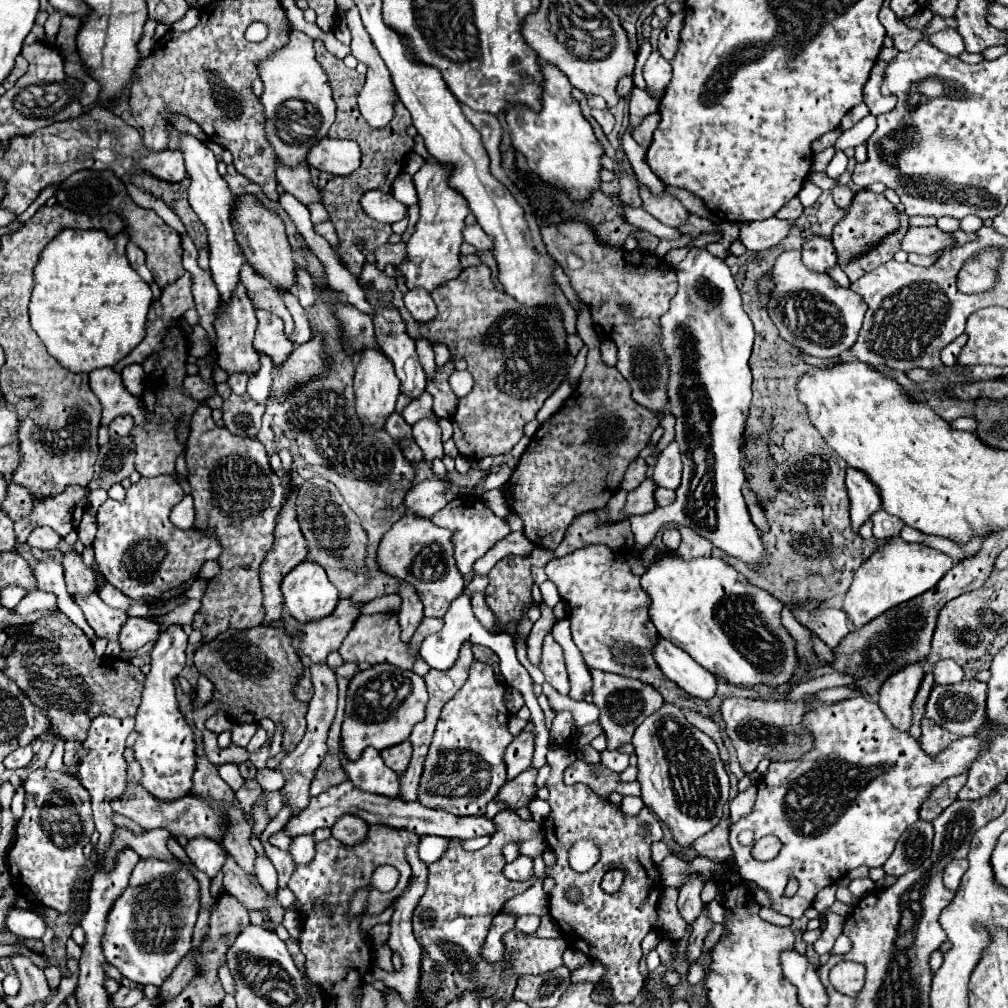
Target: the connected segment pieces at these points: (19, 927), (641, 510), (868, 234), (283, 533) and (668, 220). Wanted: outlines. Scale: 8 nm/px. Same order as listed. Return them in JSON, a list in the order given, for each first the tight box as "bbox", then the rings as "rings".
[{"bbox":[6,902,46,940],"rings":[[[16,902],[8,908],[8,916],[6,916],[6,926],[10,928],[12,934],[16,936],[24,936],[24,938],[36,938],[40,940],[46,932],[46,924],[40,916],[34,916],[32,910],[24,910],[18,908]]]},{"bbox":[624,478,656,514],"rings":[[[646,478],[636,490],[628,492],[628,500],[626,500],[626,508],[624,512],[630,514],[648,514],[656,508],[654,502],[654,490],[656,490],[656,482],[652,478]]]},{"bbox":[832,188,898,262],"rings":[[[864,188],[864,190],[860,190],[856,194],[854,206],[848,208],[846,216],[836,224],[836,230],[832,234],[836,254],[838,254],[838,258],[842,262],[848,262],[852,256],[858,256],[870,244],[876,244],[880,238],[894,232],[896,228],[898,228],[898,212],[896,212],[896,208],[884,198],[884,194],[876,194],[876,192],[870,192],[870,190]]]},{"bbox":[260,490,306,624],"rings":[[[292,490],[292,494],[288,496],[288,500],[284,502],[282,510],[280,510],[280,516],[278,516],[278,524],[276,524],[276,530],[274,530],[274,546],[272,550],[266,554],[262,566],[260,566],[260,580],[262,580],[262,592],[264,592],[264,608],[266,608],[266,618],[264,618],[264,624],[272,624],[272,622],[278,622],[280,616],[282,616],[282,592],[280,592],[280,584],[284,580],[284,576],[294,570],[300,562],[306,560],[306,540],[300,532],[300,526],[298,526],[298,520],[296,520],[296,490]]]},{"bbox":[640,184,690,228],"rings":[[[640,184],[640,198],[642,198],[642,208],[646,212],[650,212],[656,220],[660,220],[662,224],[680,228],[690,216],[688,210],[672,194],[664,194],[662,198],[654,198],[648,192],[648,188]]]}]

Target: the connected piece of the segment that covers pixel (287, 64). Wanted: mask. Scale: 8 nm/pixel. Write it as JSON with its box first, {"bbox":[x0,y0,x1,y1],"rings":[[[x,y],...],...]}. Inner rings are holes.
{"bbox":[260,30,336,166],"rings":[[[292,30],[290,42],[260,62],[260,78],[264,82],[260,102],[266,116],[266,136],[276,158],[288,166],[308,164],[310,148],[328,136],[336,118],[336,104],[332,100],[328,76],[314,58],[314,40],[304,32]]]}

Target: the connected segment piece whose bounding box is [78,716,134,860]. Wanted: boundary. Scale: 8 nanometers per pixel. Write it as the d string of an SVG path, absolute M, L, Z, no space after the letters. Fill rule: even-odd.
M96 716L92 720L92 726L88 730L88 738L84 740L84 746L90 748L90 754L86 758L80 760L80 780L84 784L84 788L90 792L92 796L92 814L94 814L94 824L96 830L100 832L100 840L98 840L98 858L102 860L108 852L108 848L112 846L114 840L114 832L116 832L116 824L112 822L112 800L118 800L120 794L124 794L126 788L126 768L128 762L124 760L124 750L126 750L126 738L128 734L134 730L134 718L112 718L112 716Z

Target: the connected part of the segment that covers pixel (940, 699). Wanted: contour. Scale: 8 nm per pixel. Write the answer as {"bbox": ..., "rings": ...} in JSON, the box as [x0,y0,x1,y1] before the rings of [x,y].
{"bbox":[924,680,986,736],"rings":[[[962,680],[958,684],[948,684],[948,686],[936,684],[926,702],[924,716],[940,724],[948,732],[954,732],[960,736],[976,734],[982,728],[984,716],[986,716],[986,684],[978,680]]]}

